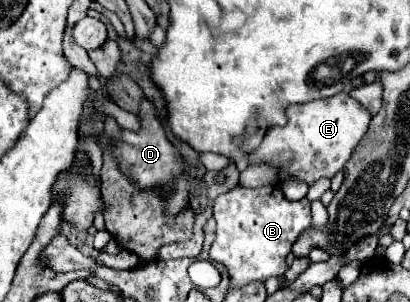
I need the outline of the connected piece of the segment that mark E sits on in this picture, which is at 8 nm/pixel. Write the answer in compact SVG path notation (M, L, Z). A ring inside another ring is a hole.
M346 92L326 100L292 106L286 110L286 116L288 124L284 128L270 128L262 140L262 146L252 152L250 162L272 162L280 168L280 180L300 178L308 184L314 184L318 178L332 178L340 172L370 124L370 112Z

